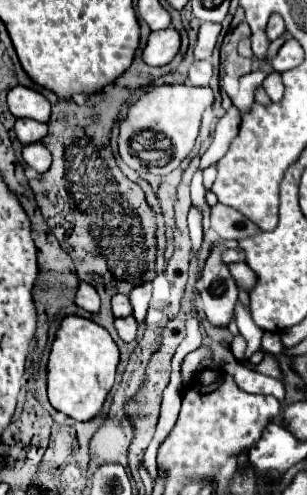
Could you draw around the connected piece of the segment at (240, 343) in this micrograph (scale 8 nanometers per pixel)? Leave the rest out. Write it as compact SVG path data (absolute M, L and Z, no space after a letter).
M238 334L236 337L233 338L230 349L236 360L240 361L243 359L246 347L246 341L241 334Z

